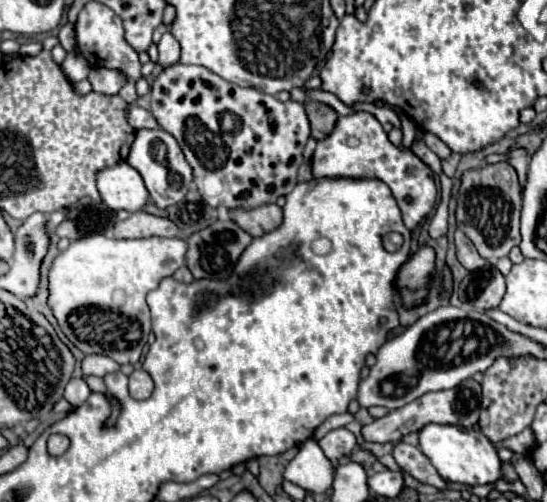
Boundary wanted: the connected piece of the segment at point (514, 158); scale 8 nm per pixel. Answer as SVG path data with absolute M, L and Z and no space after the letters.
M516 148L516 150L512 150L512 152L508 152L508 154L490 154L488 158L486 158L486 162L510 162L514 168L516 168L516 172L518 172L518 178L520 178L520 182L522 182L522 186L524 186L524 182L526 182L526 174L528 174L528 152L524 150L524 148Z

